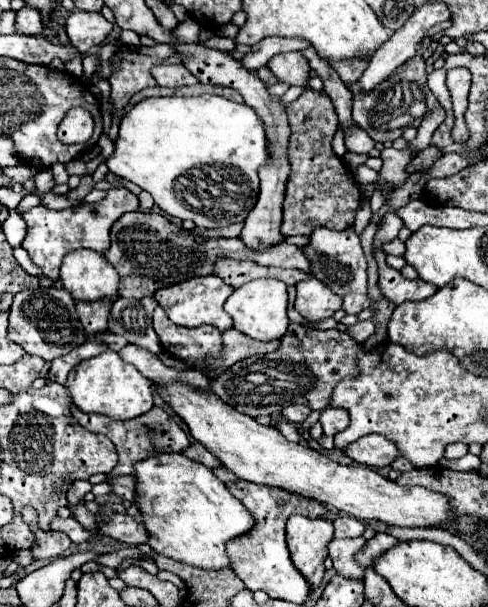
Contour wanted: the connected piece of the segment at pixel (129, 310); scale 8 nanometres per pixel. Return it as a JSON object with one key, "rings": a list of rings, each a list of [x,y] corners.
{"rings":[[[118,297],[110,309],[108,329],[128,339],[128,343],[144,347],[152,353],[160,353],[162,345],[158,343],[158,335],[154,333],[152,327],[152,311],[156,305],[158,303],[154,297],[142,299]]]}

